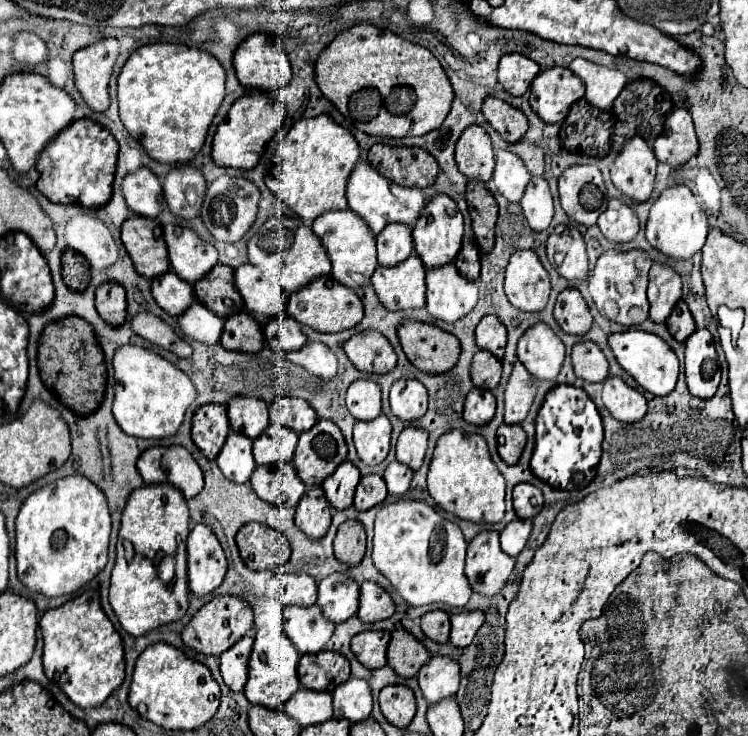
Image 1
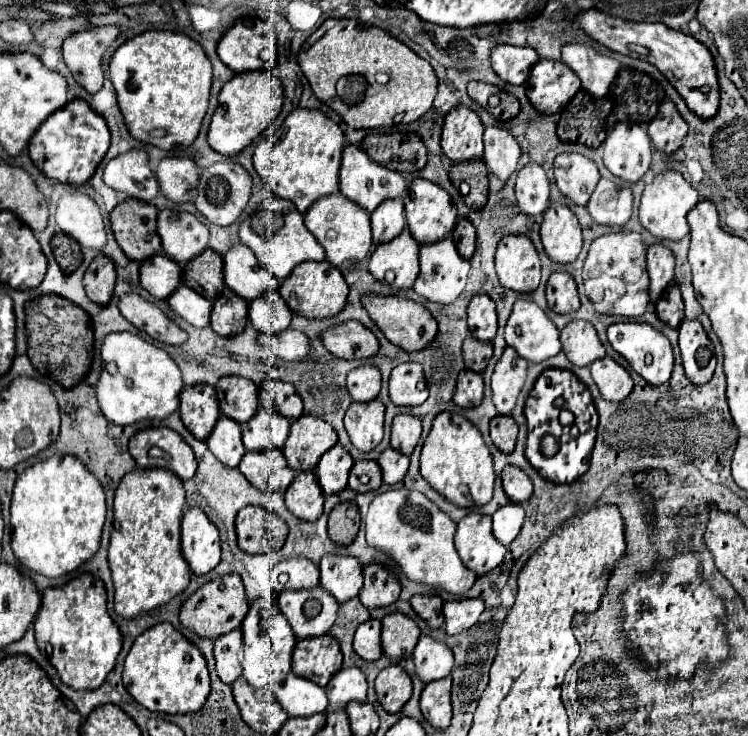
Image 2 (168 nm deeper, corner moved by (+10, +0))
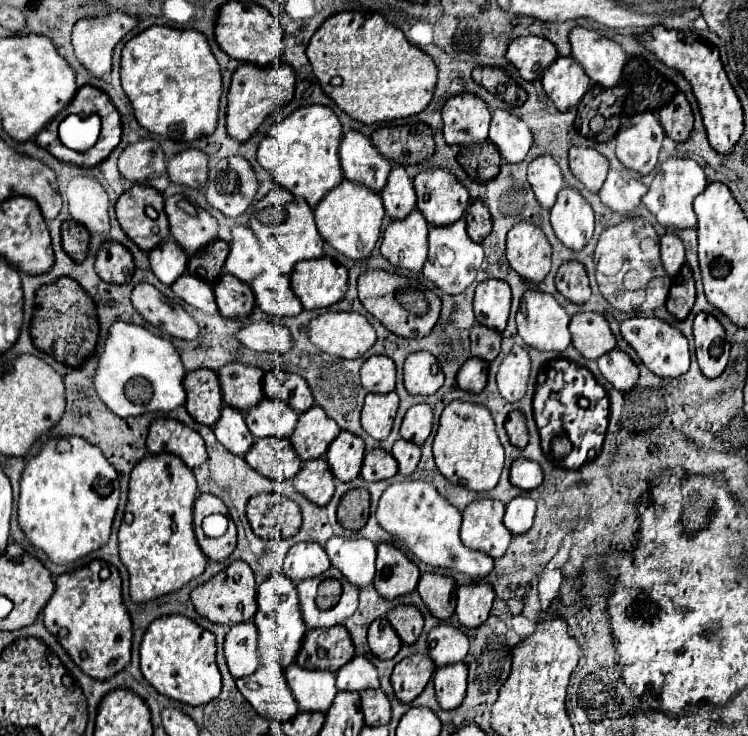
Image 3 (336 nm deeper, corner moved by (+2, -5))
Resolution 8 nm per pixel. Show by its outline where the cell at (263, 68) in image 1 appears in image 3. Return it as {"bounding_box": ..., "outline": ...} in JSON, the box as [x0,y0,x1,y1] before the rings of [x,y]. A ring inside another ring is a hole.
{"bounding_box":[215,1,283,65],"outline":[[[229,1],[219,7],[217,21],[215,21],[215,39],[219,47],[233,59],[251,61],[255,65],[271,65],[281,57],[283,49],[283,29],[277,19],[257,3],[241,3]]]}

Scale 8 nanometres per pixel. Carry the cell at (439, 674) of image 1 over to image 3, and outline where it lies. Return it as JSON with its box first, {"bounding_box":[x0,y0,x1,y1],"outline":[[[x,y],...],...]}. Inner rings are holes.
{"bounding_box":[427,623,469,667],"outline":[[[443,623],[429,631],[427,645],[429,645],[429,657],[433,657],[437,667],[443,667],[465,659],[469,649],[469,639],[461,629]]]}

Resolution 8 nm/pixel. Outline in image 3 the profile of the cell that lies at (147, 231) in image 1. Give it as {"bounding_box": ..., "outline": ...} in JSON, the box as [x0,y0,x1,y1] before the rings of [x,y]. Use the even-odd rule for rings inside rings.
{"bounding_box":[115,183,169,251],"outline":[[[135,183],[129,191],[125,191],[115,205],[117,219],[127,233],[143,251],[151,251],[169,235],[167,215],[163,211],[163,195],[161,191]],[[151,205],[159,213],[157,219],[149,219],[145,215],[145,207]]]}

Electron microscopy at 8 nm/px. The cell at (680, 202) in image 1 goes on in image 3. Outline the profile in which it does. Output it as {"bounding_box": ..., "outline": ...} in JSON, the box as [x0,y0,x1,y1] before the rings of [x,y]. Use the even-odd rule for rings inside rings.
{"bounding_box":[643,157,707,229],"outline":[[[669,157],[661,163],[653,183],[649,185],[647,195],[643,197],[643,203],[647,209],[657,217],[657,221],[667,229],[689,229],[697,225],[695,213],[693,213],[693,199],[705,191],[707,179],[701,169],[701,165],[693,159],[681,159],[681,157]]]}

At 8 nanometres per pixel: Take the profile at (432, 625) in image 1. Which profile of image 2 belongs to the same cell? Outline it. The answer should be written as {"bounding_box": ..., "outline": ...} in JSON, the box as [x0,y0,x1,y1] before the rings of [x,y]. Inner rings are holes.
{"bounding_box":[411,596,443,628],"outline":[[[413,596],[411,606],[431,628],[443,626],[443,612],[441,612],[443,602],[439,596]]]}

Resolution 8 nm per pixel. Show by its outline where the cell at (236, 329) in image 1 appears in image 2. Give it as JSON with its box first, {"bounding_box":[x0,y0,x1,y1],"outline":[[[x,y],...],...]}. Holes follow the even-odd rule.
{"bounding_box":[211,288,249,338],"outline":[[[223,288],[211,312],[211,328],[215,330],[215,334],[223,338],[241,334],[247,326],[247,306],[249,302],[237,298],[237,294],[233,294],[229,288]]]}

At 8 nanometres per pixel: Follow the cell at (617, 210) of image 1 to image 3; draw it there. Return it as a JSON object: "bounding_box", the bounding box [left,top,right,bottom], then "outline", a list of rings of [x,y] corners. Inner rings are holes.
{"bounding_box":[599,169,647,213],"outline":[[[611,169],[599,191],[599,197],[613,211],[631,213],[641,203],[641,197],[645,193],[647,193],[647,185],[641,179]]]}

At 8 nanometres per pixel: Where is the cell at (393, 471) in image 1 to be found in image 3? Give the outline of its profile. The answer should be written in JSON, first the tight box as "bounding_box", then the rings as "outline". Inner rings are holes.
{"bounding_box":[391,439,421,475],"outline":[[[399,439],[395,441],[393,449],[391,449],[393,457],[399,463],[399,473],[401,475],[411,475],[419,463],[419,455],[421,455],[421,447],[417,447],[413,441],[405,441]]]}

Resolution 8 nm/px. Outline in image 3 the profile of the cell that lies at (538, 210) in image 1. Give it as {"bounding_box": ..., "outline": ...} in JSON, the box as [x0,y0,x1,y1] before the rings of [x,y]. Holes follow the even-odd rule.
{"bounding_box":[527,155,563,209],"outline":[[[539,155],[537,159],[533,159],[529,163],[527,179],[533,187],[537,201],[543,207],[551,209],[555,199],[557,199],[559,189],[563,187],[563,175],[561,175],[557,161],[551,155]]]}

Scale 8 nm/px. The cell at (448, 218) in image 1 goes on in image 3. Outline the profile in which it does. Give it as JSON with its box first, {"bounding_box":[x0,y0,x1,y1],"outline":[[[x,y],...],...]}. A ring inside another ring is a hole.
{"bounding_box":[413,169,469,225],"outline":[[[427,169],[413,179],[417,209],[431,225],[445,225],[461,219],[469,205],[469,191],[449,169]]]}

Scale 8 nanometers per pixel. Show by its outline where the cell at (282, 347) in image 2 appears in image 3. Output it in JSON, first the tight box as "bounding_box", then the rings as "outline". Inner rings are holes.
{"bounding_box":[235,319,293,353],"outline":[[[269,319],[251,321],[245,327],[241,327],[235,333],[237,341],[253,351],[273,351],[273,353],[285,353],[289,347],[293,347],[293,339],[289,335],[289,329],[285,325],[279,325]]]}

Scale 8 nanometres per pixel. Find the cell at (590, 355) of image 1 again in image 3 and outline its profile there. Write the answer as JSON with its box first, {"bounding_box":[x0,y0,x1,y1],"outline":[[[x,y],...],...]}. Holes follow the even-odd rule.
{"bounding_box":[569,311,615,359],"outline":[[[583,311],[571,317],[569,325],[573,345],[585,359],[599,359],[601,355],[615,349],[615,337],[607,319],[597,311]]]}

